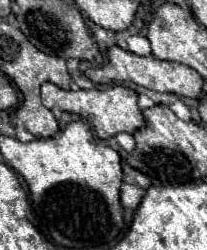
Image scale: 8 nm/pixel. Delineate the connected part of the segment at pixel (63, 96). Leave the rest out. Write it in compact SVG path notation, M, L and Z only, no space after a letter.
M44 83L42 85L42 103L52 109L52 107L60 107L62 111L68 111L68 113L76 113L80 117L84 117L92 129L96 131L96 135L100 139L108 139L108 137L114 137L122 131L126 133L134 133L136 129L144 127L146 121L144 121L144 115L142 115L142 109L138 107L138 93L124 87L124 85L114 85L110 89L78 89L78 91L64 91L60 89L58 85L54 83Z

